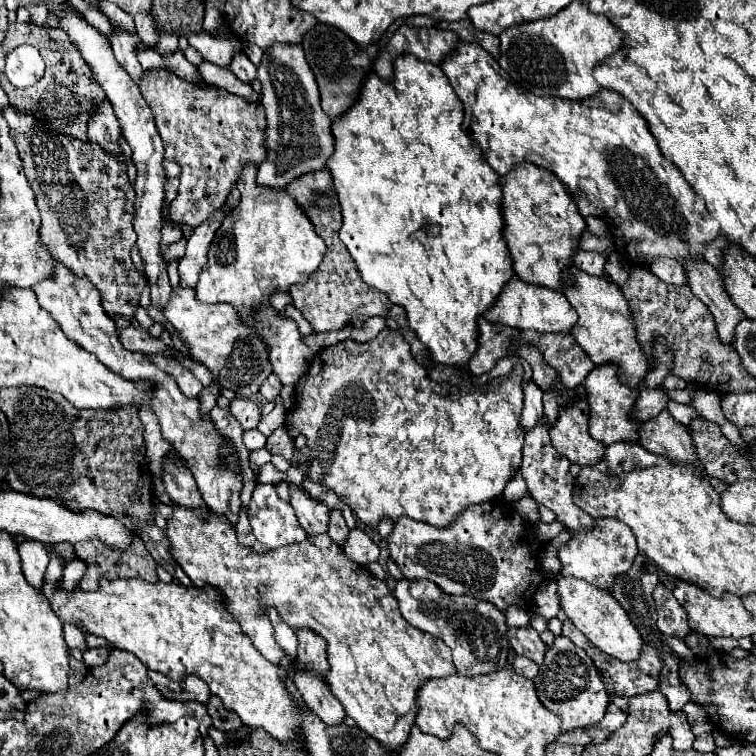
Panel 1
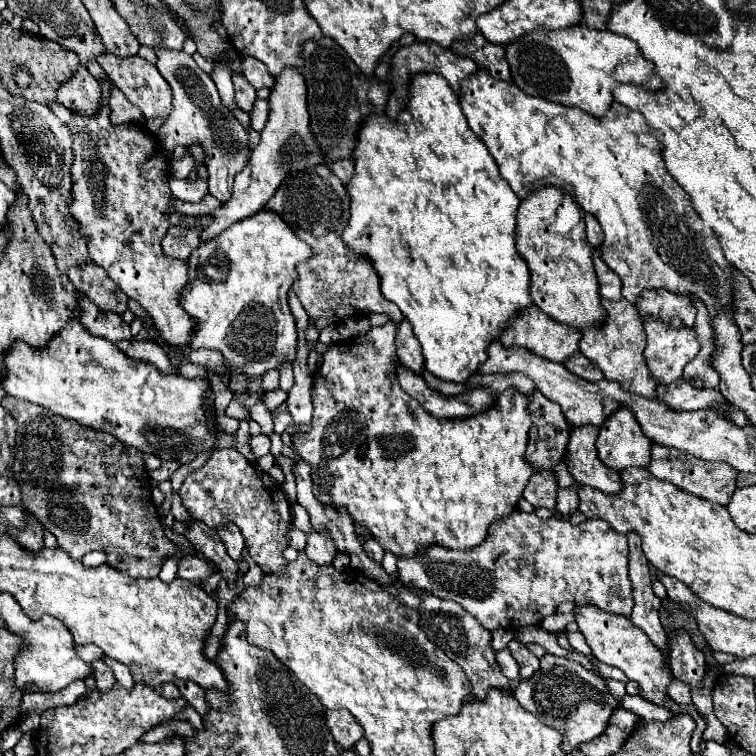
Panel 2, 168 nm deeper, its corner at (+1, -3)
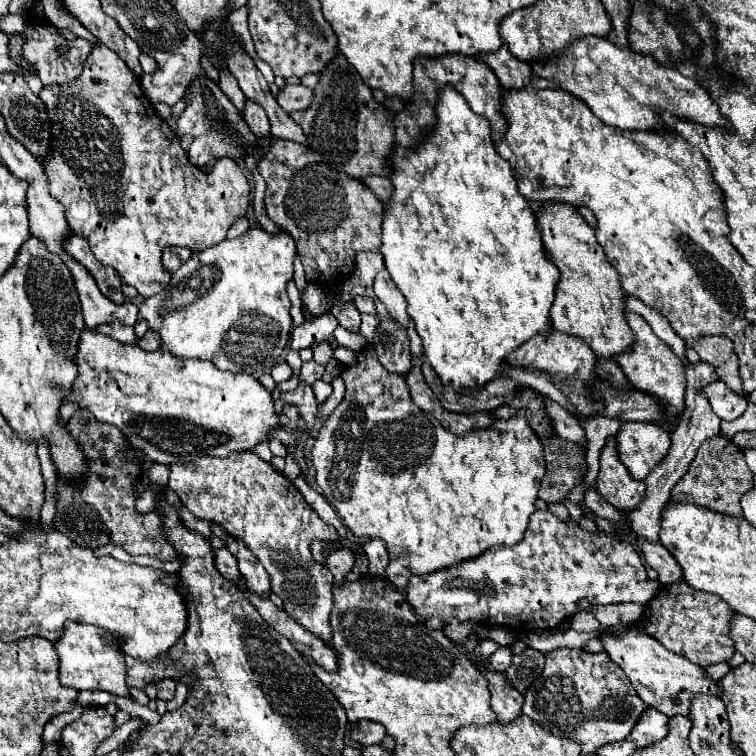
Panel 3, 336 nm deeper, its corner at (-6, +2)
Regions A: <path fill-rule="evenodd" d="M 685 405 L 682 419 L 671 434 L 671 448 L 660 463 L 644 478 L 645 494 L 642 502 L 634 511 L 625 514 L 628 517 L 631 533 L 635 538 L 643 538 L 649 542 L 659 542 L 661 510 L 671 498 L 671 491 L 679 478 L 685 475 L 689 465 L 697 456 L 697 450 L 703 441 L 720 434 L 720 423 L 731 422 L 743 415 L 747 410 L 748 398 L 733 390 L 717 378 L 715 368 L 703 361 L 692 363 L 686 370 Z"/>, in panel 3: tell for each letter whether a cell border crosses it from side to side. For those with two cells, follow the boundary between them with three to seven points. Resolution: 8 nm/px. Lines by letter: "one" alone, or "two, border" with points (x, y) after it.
A: two, border (717, 380), (709, 382), (701, 391), (705, 395), (710, 408), (723, 420)

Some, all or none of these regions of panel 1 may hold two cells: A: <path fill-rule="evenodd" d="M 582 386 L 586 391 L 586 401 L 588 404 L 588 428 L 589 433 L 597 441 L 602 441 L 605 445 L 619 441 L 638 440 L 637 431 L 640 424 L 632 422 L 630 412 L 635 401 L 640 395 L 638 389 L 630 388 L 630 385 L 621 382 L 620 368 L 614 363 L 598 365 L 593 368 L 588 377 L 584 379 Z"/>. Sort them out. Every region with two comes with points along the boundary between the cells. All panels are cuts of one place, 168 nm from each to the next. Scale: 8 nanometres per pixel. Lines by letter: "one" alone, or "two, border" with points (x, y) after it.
A: one

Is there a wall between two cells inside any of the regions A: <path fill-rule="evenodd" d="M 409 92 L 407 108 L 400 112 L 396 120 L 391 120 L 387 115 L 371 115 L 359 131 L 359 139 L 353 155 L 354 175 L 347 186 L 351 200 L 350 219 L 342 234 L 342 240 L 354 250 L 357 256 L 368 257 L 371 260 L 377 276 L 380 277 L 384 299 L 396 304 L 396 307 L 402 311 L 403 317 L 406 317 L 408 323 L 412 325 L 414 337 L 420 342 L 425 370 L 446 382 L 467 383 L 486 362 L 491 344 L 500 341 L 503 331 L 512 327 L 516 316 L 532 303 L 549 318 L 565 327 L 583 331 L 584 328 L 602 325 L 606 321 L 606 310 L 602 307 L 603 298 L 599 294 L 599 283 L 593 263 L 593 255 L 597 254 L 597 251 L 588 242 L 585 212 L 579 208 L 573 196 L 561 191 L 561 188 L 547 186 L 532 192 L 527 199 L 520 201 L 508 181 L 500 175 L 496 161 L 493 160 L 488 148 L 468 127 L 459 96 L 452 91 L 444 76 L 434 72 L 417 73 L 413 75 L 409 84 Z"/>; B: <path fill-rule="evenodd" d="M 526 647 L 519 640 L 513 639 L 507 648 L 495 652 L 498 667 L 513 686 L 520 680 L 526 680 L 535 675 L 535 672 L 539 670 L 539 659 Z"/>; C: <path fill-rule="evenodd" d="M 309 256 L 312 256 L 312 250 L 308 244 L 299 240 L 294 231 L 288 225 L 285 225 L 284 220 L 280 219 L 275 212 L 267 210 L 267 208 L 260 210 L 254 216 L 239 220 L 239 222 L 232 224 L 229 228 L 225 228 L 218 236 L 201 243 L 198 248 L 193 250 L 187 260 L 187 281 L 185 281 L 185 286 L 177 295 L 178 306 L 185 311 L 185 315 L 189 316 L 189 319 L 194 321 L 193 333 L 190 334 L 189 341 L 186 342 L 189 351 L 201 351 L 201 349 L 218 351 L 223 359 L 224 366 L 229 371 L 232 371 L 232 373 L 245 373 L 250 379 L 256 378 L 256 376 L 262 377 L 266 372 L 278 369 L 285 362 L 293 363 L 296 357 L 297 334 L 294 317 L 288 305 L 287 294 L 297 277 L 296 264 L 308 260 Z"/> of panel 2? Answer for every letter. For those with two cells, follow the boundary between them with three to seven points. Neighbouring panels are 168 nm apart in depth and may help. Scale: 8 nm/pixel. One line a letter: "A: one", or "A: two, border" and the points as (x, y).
A: two, border (521, 201), (516, 212), (515, 248), (527, 264), (530, 275), (529, 294), (533, 302)
B: two, border (507, 647), (517, 663), (520, 679)
C: one

